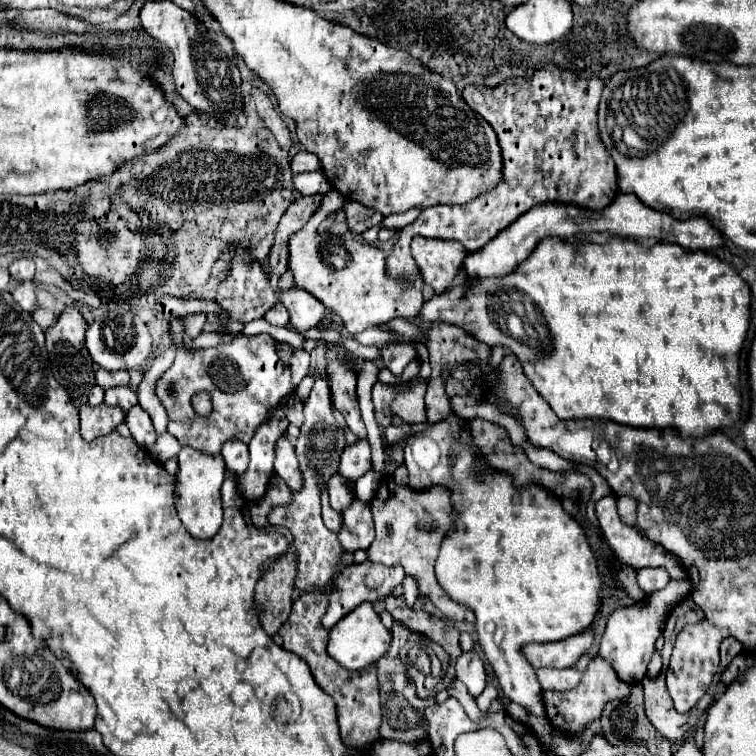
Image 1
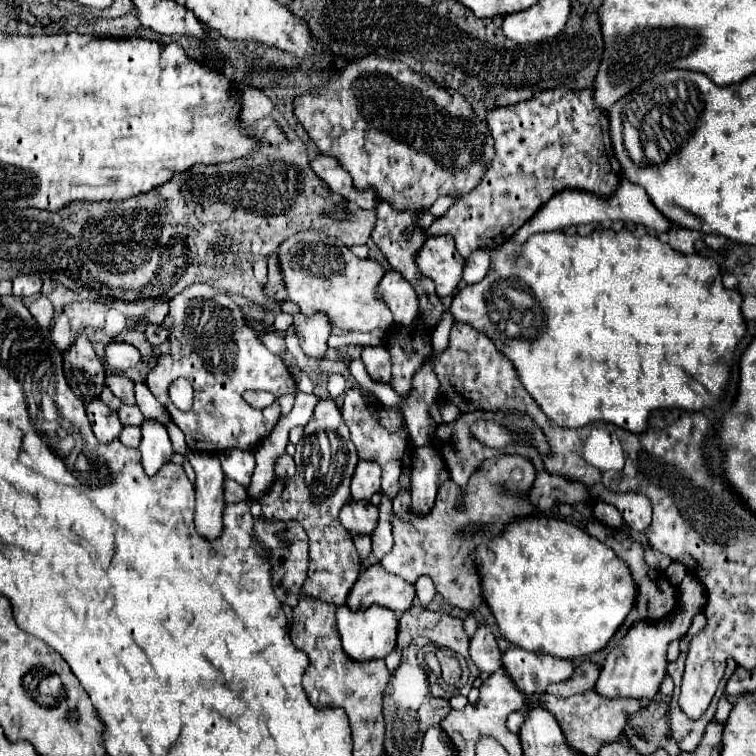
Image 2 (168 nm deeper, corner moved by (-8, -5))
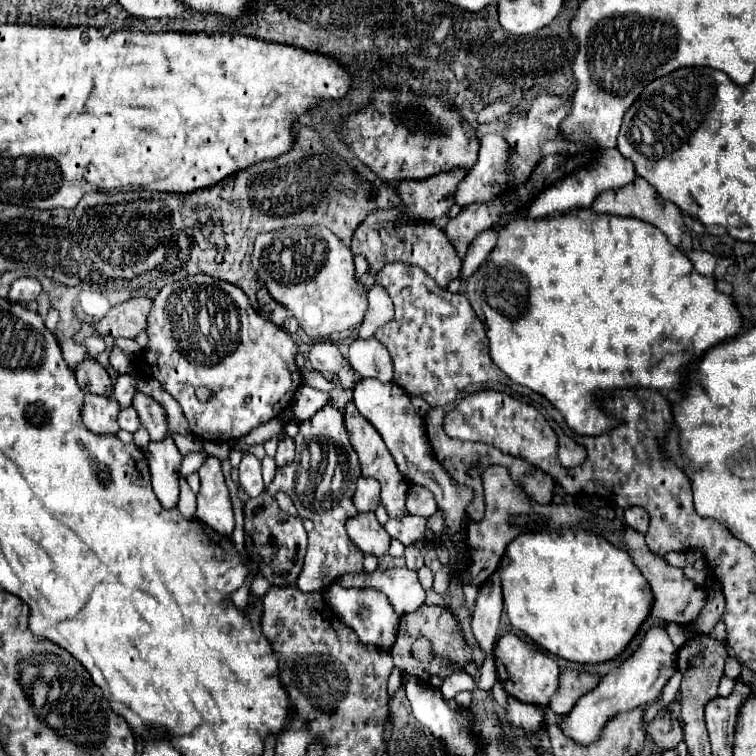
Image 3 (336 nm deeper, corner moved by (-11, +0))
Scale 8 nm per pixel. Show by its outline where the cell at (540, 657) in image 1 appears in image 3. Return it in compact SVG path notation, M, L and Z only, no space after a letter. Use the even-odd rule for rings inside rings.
M504 633L498 641L496 641L496 649L494 649L494 659L496 659L496 671L498 671L498 679L504 685L504 689L516 697L522 703L532 703L532 705L548 705L552 693L558 687L560 681L560 669L558 663L548 657L546 653L538 651L532 643L522 641L520 637L516 637L514 633Z

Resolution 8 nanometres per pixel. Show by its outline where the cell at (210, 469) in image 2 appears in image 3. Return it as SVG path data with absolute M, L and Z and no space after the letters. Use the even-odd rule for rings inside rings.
M206 457L202 467L198 469L198 475L200 491L196 517L202 523L208 523L214 531L230 537L234 531L234 515L220 461L214 457Z

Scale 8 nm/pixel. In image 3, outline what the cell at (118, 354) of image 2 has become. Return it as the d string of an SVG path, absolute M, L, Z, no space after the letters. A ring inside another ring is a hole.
M114 349L114 351L110 353L110 363L112 363L112 367L116 369L116 373L126 373L126 371L128 371L128 357L126 357L124 351L120 351L120 349Z

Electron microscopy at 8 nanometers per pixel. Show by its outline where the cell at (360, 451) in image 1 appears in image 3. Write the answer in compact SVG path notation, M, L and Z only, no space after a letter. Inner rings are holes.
M360 477L354 493L354 505L358 511L376 511L380 505L380 483L376 483L376 479Z

